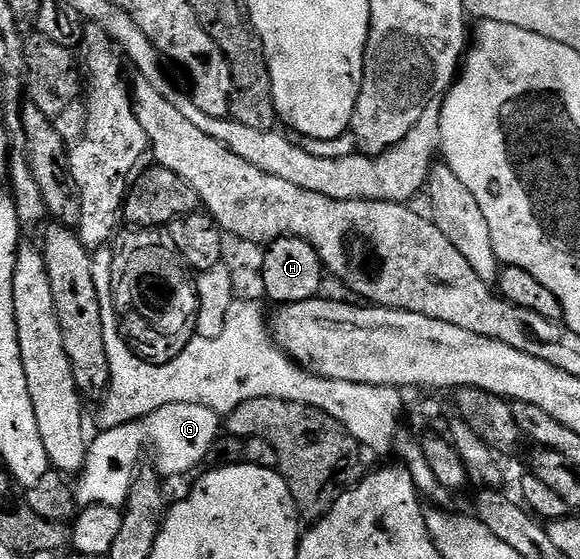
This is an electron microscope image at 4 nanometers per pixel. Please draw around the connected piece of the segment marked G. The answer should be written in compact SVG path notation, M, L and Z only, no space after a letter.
M178 403L177 405L165 405L153 413L149 413L144 419L135 419L132 423L126 423L120 427L108 427L100 430L95 440L87 443L87 456L83 462L83 470L78 472L79 487L74 488L75 502L80 508L97 505L109 505L122 508L129 497L131 483L135 479L135 472L140 466L143 454L148 451L151 454L150 462L160 476L183 475L191 471L211 451L215 438L221 435L221 416L213 409L205 405L193 405L192 403Z

